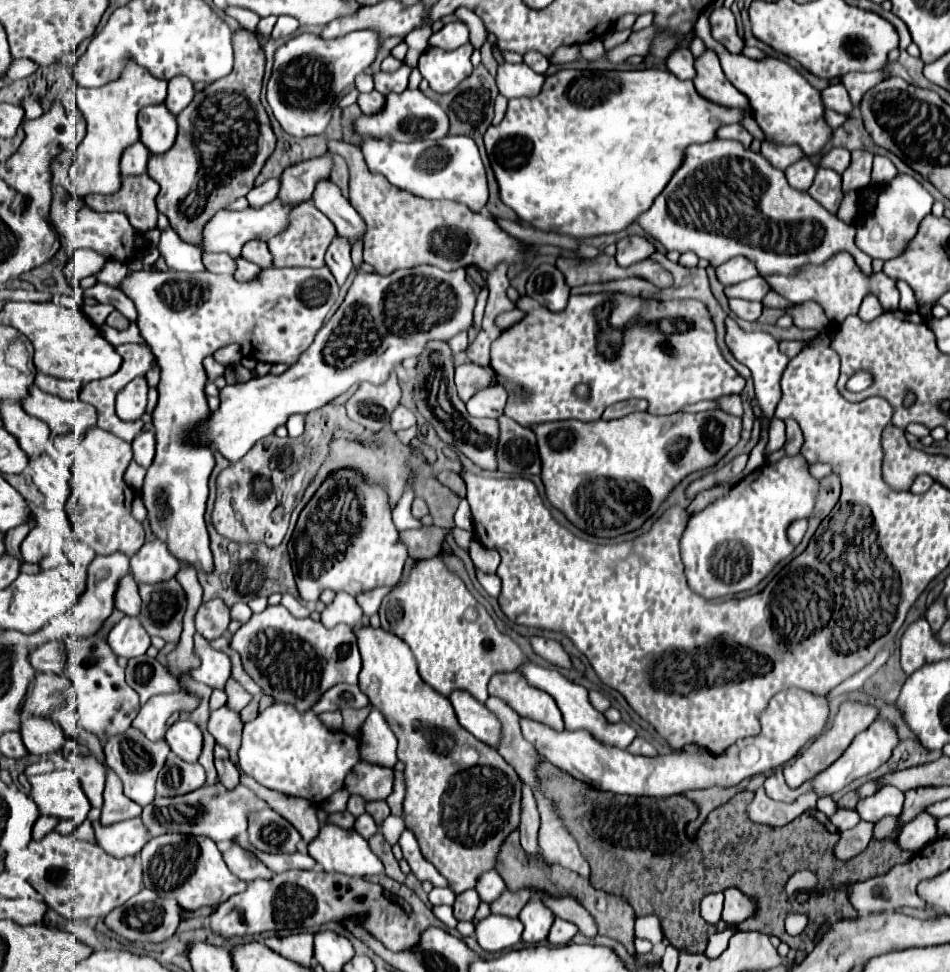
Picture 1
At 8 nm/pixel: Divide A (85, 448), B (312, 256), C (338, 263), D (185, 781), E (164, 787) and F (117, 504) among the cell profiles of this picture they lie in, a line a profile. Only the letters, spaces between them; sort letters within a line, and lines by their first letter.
A F
B
C
D E

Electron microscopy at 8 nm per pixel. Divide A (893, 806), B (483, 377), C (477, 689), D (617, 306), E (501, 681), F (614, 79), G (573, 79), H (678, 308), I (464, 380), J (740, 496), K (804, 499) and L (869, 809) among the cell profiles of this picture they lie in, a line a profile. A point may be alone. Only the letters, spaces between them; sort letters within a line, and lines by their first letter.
A L
B I
C
D H
E
F G
J K

